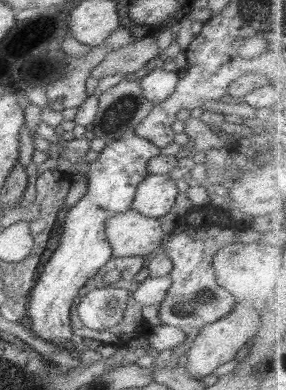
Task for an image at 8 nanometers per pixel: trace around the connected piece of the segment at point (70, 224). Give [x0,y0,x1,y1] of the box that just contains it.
[28,135,161,345]

